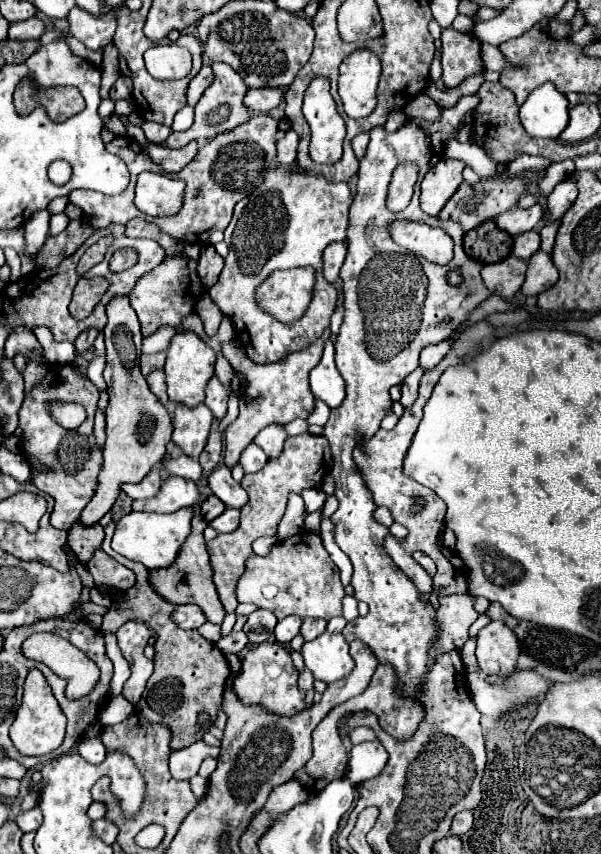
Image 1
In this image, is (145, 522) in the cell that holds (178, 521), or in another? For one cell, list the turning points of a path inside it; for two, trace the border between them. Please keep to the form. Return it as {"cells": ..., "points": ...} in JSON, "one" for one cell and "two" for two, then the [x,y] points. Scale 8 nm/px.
{"cells":"one","points":[[161,524]]}

